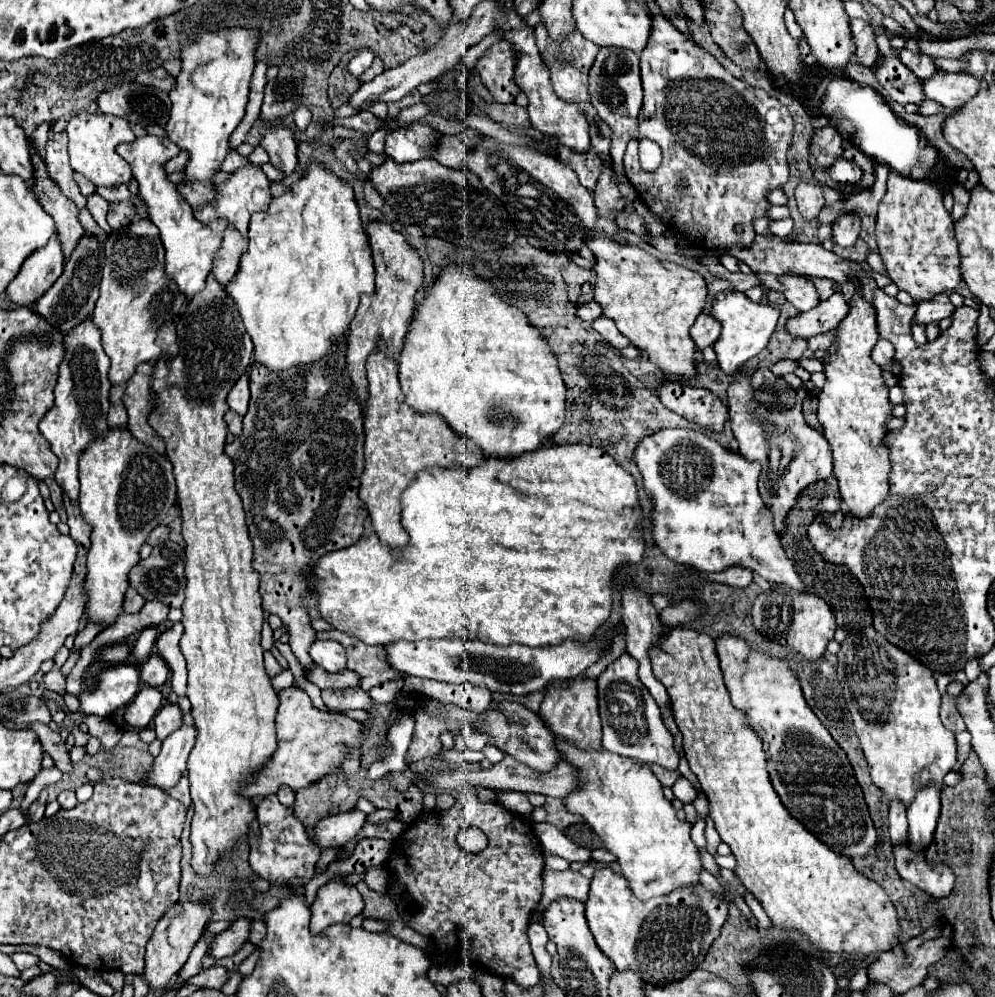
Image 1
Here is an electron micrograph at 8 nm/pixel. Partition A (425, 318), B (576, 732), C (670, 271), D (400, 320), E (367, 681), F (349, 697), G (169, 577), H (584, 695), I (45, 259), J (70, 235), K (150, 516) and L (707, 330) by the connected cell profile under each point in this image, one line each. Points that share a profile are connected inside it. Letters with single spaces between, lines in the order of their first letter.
A
B H
C
D
E
F
G
I
J
K
L

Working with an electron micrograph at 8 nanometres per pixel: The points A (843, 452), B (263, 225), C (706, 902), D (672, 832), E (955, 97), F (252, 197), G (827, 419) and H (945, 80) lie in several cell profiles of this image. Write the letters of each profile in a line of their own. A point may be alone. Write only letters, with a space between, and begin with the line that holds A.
A G
B
C
D
E H
F

